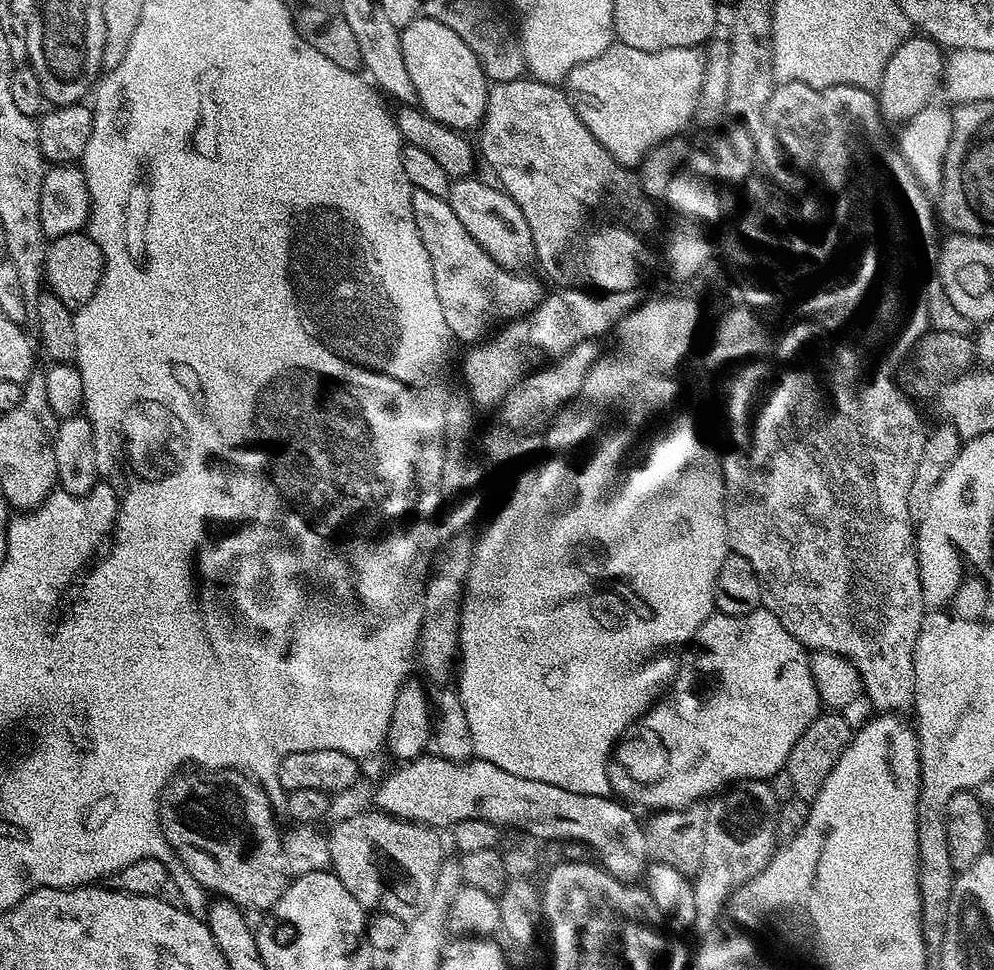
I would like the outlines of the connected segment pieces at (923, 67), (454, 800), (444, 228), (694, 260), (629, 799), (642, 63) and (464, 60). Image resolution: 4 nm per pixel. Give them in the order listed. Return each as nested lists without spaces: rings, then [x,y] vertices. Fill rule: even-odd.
[[[911,36],[894,52],[886,64],[880,85],[876,89],[880,112],[887,121],[909,120],[927,108],[933,101],[935,92],[938,92],[943,79],[944,71],[943,49],[925,36]]]
[[[425,754],[416,760],[401,763],[381,784],[375,785],[374,804],[379,811],[388,816],[396,816],[399,820],[413,820],[416,824],[427,824],[433,830],[451,829],[463,819],[484,819],[495,824],[500,830],[525,832],[541,842],[576,841],[583,844],[591,855],[592,852],[596,855],[593,856],[595,863],[619,880],[639,881],[650,863],[641,817],[636,817],[632,813],[635,811],[627,803],[611,795],[574,794],[574,790],[562,790],[562,786],[550,786],[550,782],[518,778],[518,774],[510,774],[494,766],[494,762],[486,762],[479,758],[461,762],[447,760],[435,754]]]
[[[413,188],[412,205],[422,246],[426,246],[426,254],[430,254],[434,290],[438,290],[438,302],[446,317],[446,326],[455,339],[457,336],[467,342],[479,342],[497,326],[517,320],[539,306],[542,299],[539,282],[532,276],[521,275],[519,271],[504,269],[490,258],[490,254],[458,222],[445,197]]]
[[[684,170],[673,178],[668,187],[666,203],[682,219],[688,220],[685,224],[678,225],[676,236],[668,240],[668,276],[672,280],[691,281],[692,277],[698,274],[698,270],[702,270],[704,263],[713,259],[712,244],[708,241],[703,226],[700,225],[710,223],[716,216],[716,192],[712,189],[713,181],[709,180],[703,180],[700,176],[691,176],[687,170]]]
[[[763,606],[745,616],[722,616],[714,614],[706,622],[702,622],[702,626],[696,632],[695,641],[688,650],[689,652],[684,656],[684,661],[682,659],[679,661],[676,675],[672,677],[672,682],[667,689],[666,695],[659,702],[653,704],[642,717],[642,725],[644,724],[645,730],[653,732],[660,739],[660,744],[664,747],[664,752],[640,752],[641,725],[639,723],[631,724],[618,741],[618,756],[620,752],[620,760],[625,764],[624,772],[612,770],[609,771],[608,777],[612,783],[612,792],[621,801],[627,802],[629,805],[637,806],[636,804],[641,804],[644,808],[652,808],[648,810],[690,808],[697,802],[704,802],[709,798],[715,797],[721,790],[735,785],[739,781],[771,781],[774,774],[785,771],[788,763],[788,755],[794,746],[794,742],[807,730],[810,722],[816,720],[818,713],[821,711],[820,695],[814,686],[814,678],[810,674],[810,662],[808,661],[810,655],[809,649],[800,644],[798,638],[794,638],[794,634],[790,634],[790,630],[786,630],[786,626],[782,626],[782,622],[778,618],[774,618],[774,614]]]
[[[614,42],[606,50],[602,50],[602,54],[598,54],[598,58],[590,58],[590,62],[582,62],[582,66],[574,66],[574,70],[570,70],[566,81],[566,91],[568,100],[578,118],[582,120],[582,126],[586,126],[586,130],[590,130],[590,134],[601,144],[606,151],[613,156],[614,159],[624,167],[635,169],[646,158],[646,154],[650,154],[650,150],[654,150],[654,146],[658,146],[663,140],[671,140],[681,135],[680,131],[689,123],[693,123],[696,115],[696,103],[698,102],[698,94],[702,90],[702,82],[704,81],[704,58],[705,53],[700,48],[671,48],[670,50],[658,50],[657,52],[647,52],[646,50],[634,50],[634,46],[626,46],[619,42]]]
[[[427,18],[410,22],[402,29],[400,41],[402,62],[406,62],[410,82],[414,82],[420,111],[434,118],[434,122],[442,122],[458,132],[479,129],[484,120],[490,81],[478,58],[474,58],[474,50],[470,50],[450,26],[442,26],[442,22]]]

